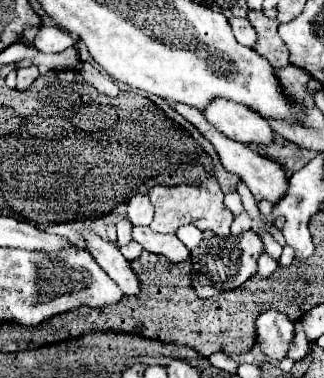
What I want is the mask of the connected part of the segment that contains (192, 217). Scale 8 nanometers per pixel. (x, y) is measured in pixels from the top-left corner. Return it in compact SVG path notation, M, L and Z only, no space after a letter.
M212 176L210 180L204 180L200 186L154 186L150 190L150 200L154 204L154 220L150 228L154 232L162 234L174 234L184 224L194 224L200 230L212 230L218 236L230 236L230 224L232 224L232 212L224 206L224 196L220 190L220 184Z

